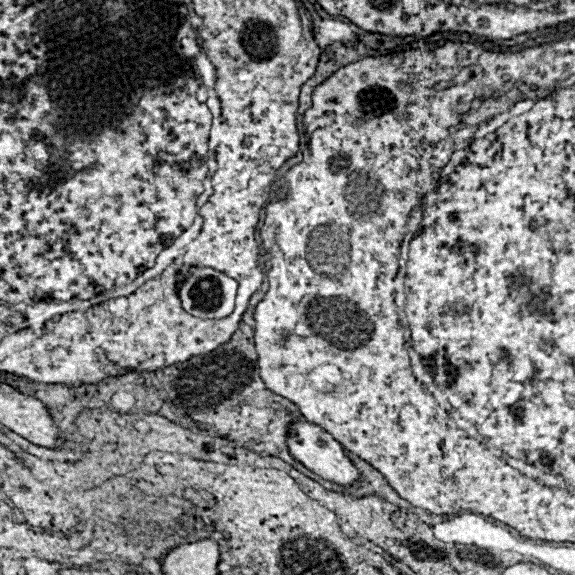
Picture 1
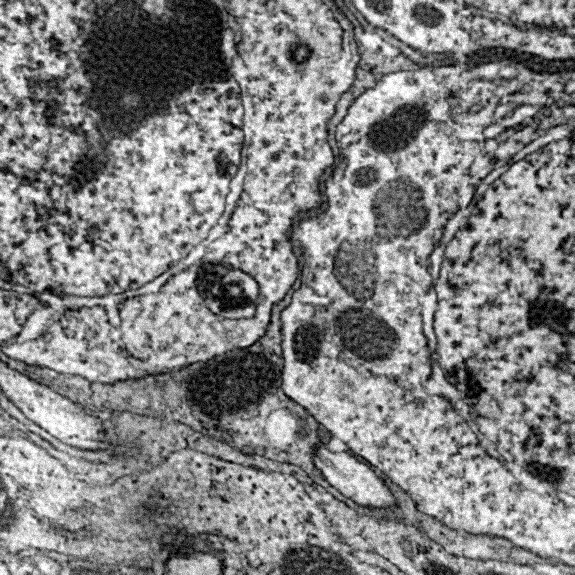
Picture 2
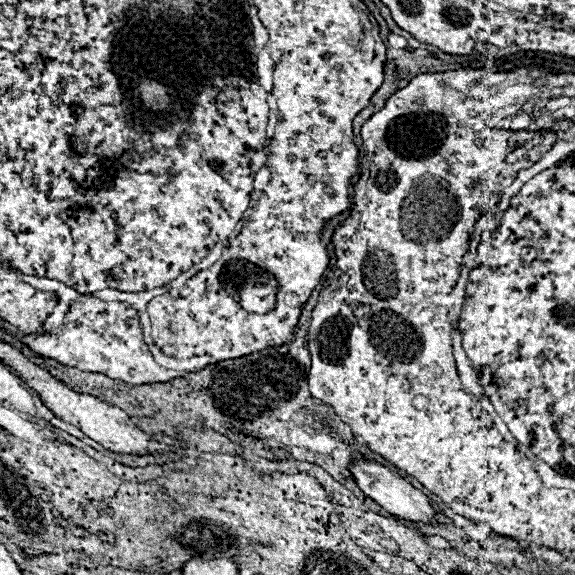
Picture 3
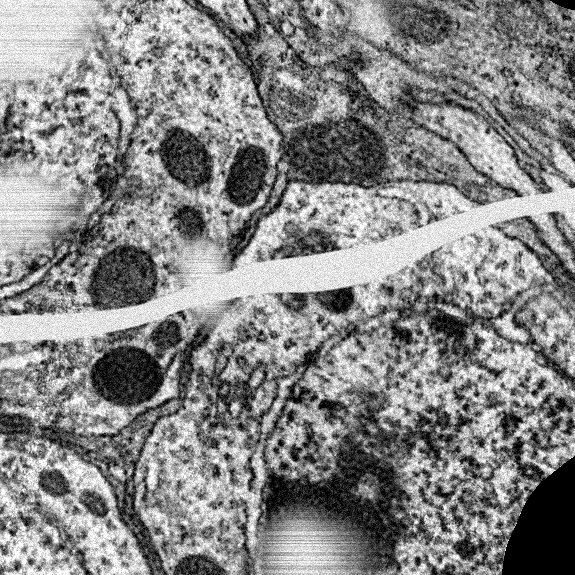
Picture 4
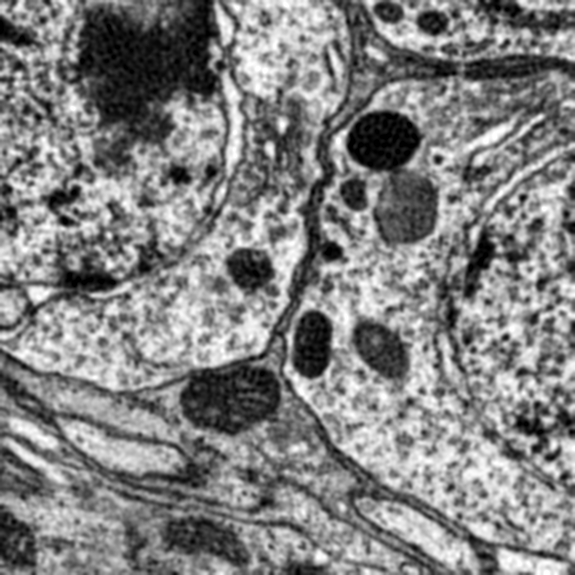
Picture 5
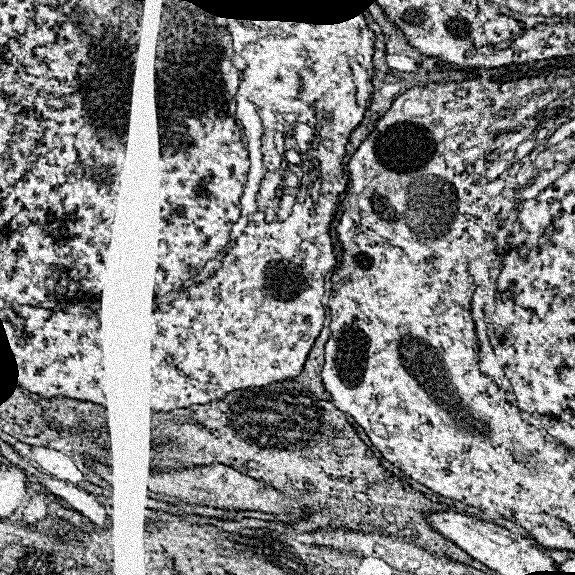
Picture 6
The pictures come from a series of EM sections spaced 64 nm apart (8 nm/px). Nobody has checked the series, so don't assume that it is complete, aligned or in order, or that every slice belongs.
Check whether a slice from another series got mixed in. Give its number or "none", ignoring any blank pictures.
none

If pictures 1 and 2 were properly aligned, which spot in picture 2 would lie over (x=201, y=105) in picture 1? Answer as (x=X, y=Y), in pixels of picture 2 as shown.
(x=238, y=106)

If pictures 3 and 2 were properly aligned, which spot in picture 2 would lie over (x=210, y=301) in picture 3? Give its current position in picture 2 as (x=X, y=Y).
(x=184, y=304)

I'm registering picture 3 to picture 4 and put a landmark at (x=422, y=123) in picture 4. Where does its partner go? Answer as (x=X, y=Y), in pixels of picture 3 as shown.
(x=182, y=439)

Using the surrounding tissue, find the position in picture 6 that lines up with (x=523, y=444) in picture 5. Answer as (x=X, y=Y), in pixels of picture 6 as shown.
(x=571, y=442)

